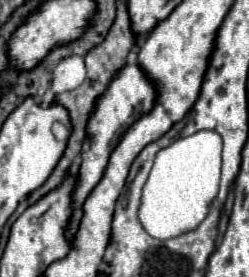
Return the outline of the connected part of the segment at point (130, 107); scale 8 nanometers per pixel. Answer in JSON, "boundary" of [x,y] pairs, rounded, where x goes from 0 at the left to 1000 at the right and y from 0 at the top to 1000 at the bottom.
{"boundary":[[[554,231],[490,245],[490,260],[474,267],[474,282],[458,282],[442,296],[442,310],[426,318],[426,332],[402,347],[402,361],[386,375],[386,397],[378,397],[378,412],[369,412],[369,426],[353,440],[353,491],[369,491],[369,520],[361,520],[361,542],[329,556],[313,657],[305,657],[305,686],[297,686],[297,708],[289,708],[297,780],[289,780],[281,816],[265,830],[273,859],[297,859],[305,823],[321,809],[321,787],[329,787],[329,729],[369,693],[369,679],[402,657],[402,643],[418,628],[418,606],[434,592],[434,570],[442,570],[450,542],[466,534],[466,520],[482,513],[498,469],[514,469],[514,455],[530,455],[530,440],[546,440],[546,426],[562,426],[570,412],[586,412],[594,397],[610,397],[618,361],[627,361],[627,318],[586,282],[586,267],[562,253]]]}

